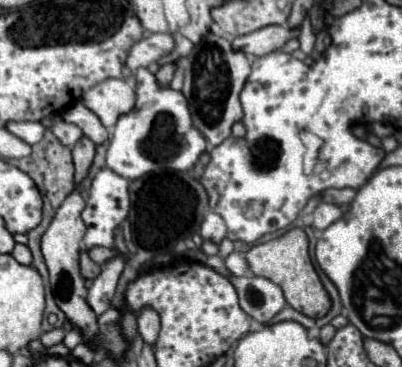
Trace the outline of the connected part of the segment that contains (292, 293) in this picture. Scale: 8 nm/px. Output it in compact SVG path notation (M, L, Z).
M291 229L281 237L275 237L267 243L259 243L253 245L247 253L245 253L247 265L249 269L259 275L259 277L267 277L269 281L277 283L283 293L285 293L285 301L297 309L299 313L307 315L307 317L323 317L327 315L329 307L331 307L331 299L327 295L327 291L321 285L321 279L309 259L309 241L303 229Z

